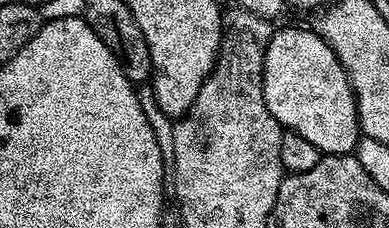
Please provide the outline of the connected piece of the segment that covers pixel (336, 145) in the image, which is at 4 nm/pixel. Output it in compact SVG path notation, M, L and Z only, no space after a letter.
M277 28L272 34L270 43L264 52L264 102L270 111L270 115L274 115L274 119L285 130L302 135L302 139L307 139L309 143L314 143L314 147L320 149L324 155L348 155L356 148L356 144L360 142L362 136L360 131L360 116L356 110L356 96L352 90L350 79L346 75L346 71L342 67L342 63L338 59L338 55L334 55L334 51L325 43L319 32L315 28L312 29L280 29Z

